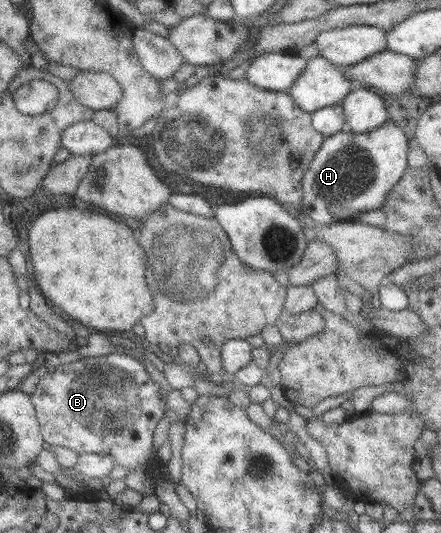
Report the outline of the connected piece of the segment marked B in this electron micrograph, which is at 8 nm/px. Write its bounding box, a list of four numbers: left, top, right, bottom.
[29,352,167,486]

